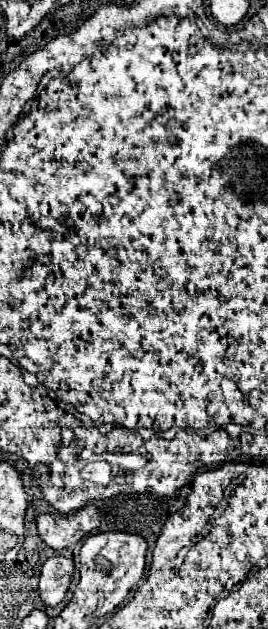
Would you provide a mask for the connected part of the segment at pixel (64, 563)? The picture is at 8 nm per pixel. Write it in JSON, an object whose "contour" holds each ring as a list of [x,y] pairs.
{"contour":[[[53,556],[41,568],[39,578],[39,594],[47,606],[57,606],[71,584],[75,572],[75,564],[67,556]]]}

